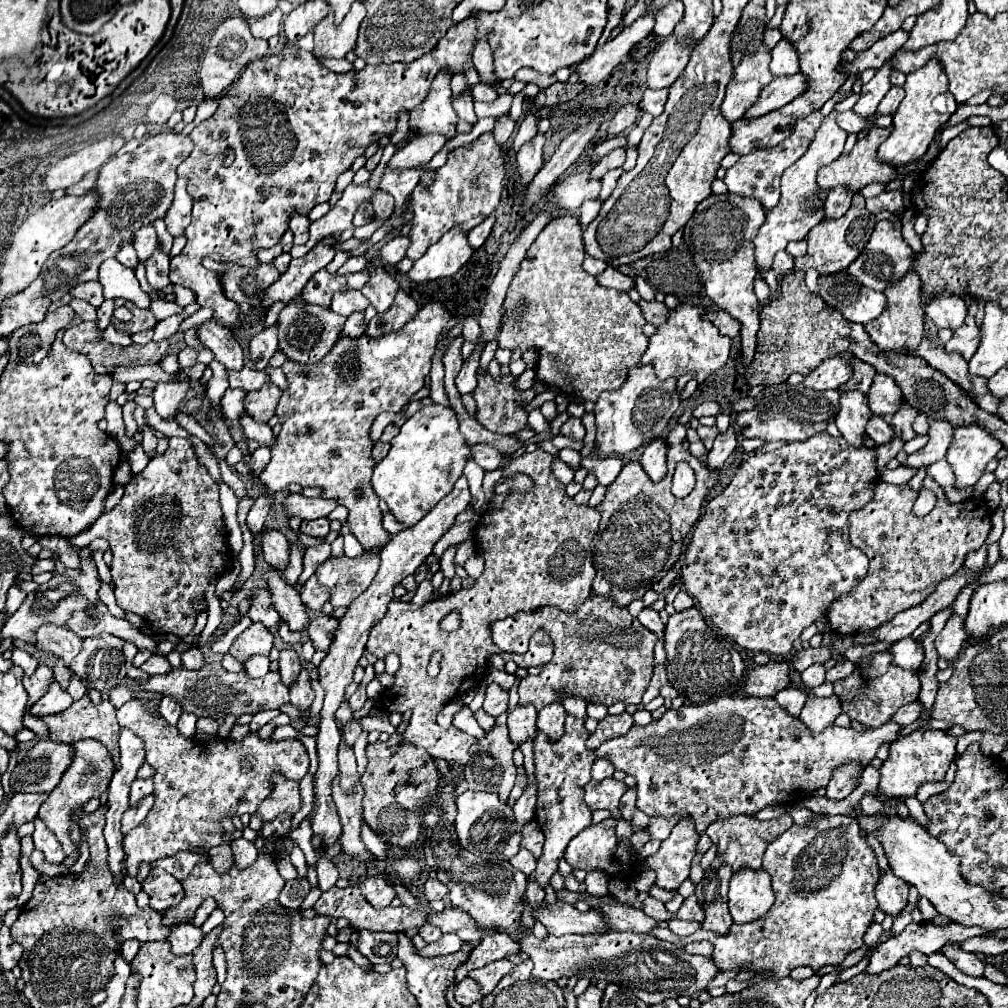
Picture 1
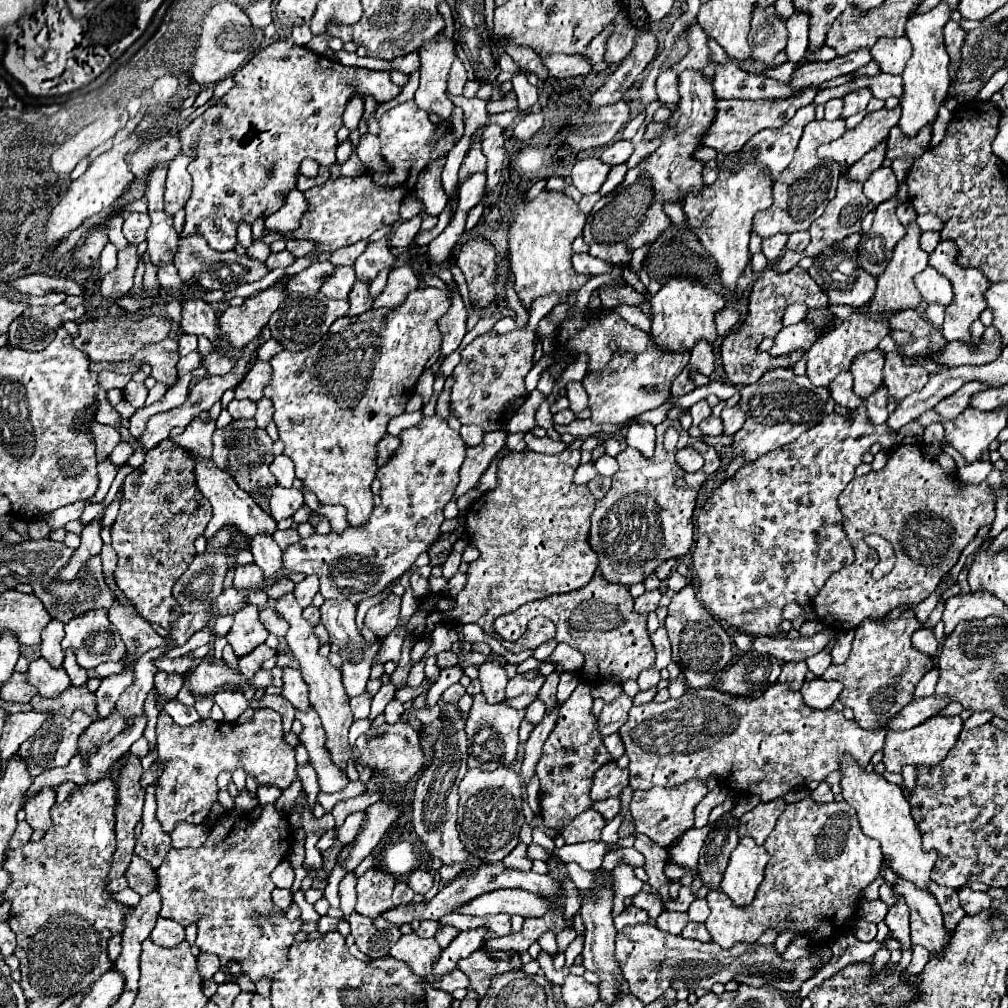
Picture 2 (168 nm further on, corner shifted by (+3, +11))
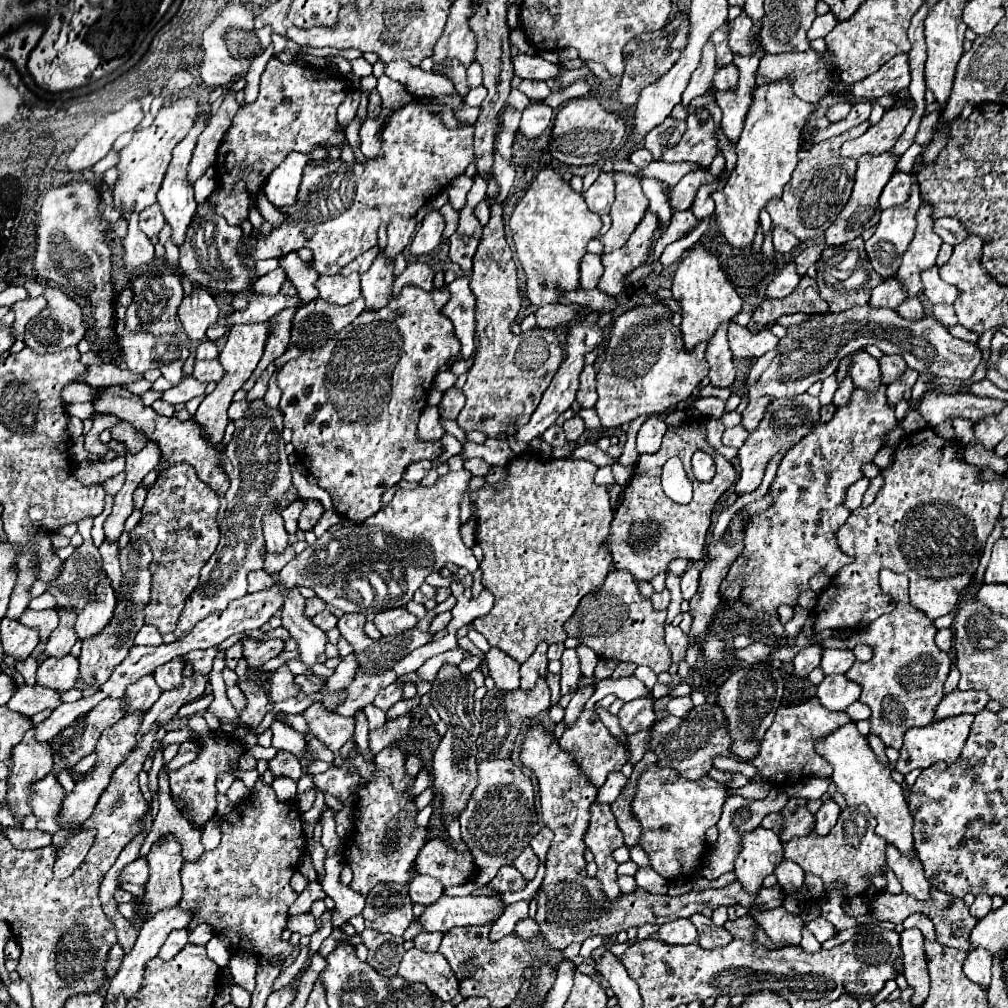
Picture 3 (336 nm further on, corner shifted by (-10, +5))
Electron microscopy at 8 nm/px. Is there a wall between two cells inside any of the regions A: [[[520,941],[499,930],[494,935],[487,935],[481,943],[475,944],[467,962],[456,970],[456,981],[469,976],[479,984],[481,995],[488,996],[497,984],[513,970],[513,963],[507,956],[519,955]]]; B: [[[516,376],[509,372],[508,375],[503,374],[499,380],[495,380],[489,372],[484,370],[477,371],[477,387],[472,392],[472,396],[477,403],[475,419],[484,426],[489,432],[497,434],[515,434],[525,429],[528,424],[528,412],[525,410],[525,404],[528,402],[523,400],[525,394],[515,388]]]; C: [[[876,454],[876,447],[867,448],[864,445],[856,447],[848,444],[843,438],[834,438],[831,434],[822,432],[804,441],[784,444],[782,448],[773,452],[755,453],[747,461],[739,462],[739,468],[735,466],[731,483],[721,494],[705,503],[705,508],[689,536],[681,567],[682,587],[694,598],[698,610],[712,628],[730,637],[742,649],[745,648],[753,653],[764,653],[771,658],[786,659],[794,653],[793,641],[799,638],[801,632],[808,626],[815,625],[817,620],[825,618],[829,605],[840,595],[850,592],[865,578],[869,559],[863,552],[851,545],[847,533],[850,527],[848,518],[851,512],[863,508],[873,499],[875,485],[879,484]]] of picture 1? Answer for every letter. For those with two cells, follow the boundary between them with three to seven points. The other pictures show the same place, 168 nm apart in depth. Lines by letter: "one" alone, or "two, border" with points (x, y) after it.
A: two, border (505, 959), (496, 959), (483, 967), (472, 969), (468, 975)
B: one
C: one

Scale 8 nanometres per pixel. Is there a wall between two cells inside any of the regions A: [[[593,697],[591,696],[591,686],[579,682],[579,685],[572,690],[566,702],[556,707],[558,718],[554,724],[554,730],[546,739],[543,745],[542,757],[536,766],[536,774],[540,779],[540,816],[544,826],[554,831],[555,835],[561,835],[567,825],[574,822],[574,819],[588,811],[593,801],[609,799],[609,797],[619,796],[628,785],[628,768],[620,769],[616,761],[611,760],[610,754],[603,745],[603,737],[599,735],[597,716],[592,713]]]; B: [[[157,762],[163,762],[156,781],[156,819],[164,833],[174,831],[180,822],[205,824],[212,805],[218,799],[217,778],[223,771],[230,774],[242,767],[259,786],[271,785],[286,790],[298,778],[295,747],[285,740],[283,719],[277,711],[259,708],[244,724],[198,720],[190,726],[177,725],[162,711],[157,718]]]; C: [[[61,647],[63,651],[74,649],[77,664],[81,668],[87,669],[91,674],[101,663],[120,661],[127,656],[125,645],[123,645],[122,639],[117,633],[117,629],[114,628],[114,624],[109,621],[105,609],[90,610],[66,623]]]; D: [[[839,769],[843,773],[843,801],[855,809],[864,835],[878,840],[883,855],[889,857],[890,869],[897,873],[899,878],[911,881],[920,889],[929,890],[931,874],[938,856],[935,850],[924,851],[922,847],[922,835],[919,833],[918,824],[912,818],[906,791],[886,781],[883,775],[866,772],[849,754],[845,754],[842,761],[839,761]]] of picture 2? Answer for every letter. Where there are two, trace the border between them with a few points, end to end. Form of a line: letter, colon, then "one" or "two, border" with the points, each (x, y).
A: two, border (611, 760), (602, 764), (591, 776), (588, 793), (593, 800)
B: one
C: one
D: one

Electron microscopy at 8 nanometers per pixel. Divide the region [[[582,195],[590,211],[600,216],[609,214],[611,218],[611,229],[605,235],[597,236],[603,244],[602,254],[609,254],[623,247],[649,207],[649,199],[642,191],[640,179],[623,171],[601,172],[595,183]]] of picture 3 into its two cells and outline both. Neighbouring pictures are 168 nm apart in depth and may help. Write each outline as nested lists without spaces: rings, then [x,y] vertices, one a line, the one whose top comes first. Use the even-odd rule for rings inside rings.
[[[617,171],[614,172],[614,180],[616,197],[609,211],[611,229],[605,235],[597,236],[603,244],[602,254],[609,254],[623,247],[649,207],[649,199],[642,191],[640,179]]]
[[[601,172],[582,195],[590,211],[600,216],[609,214],[616,197],[614,172]]]

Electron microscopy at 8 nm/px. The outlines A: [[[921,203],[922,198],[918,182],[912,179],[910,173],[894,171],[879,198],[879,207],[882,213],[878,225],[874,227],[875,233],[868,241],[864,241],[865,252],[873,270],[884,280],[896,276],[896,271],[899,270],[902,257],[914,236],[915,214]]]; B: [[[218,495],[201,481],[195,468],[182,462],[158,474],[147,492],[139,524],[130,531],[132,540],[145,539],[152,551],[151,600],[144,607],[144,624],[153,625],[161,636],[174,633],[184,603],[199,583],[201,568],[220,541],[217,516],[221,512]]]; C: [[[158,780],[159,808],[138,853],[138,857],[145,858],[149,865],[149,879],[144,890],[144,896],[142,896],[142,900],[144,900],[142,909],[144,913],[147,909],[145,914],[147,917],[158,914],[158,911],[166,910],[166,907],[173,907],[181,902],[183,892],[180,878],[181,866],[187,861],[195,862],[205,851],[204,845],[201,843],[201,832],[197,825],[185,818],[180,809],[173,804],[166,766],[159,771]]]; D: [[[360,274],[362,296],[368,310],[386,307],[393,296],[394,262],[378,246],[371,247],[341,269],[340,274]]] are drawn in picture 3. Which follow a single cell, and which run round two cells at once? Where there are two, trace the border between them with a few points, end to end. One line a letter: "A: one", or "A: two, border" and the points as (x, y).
A: two, border (915, 181), (910, 186), (908, 197), (903, 202), (882, 210)
B: one
C: two, border (145, 857), (150, 847), (164, 833), (171, 833), (178, 843), (184, 861)
D: two, border (380, 250), (371, 265), (360, 274)

